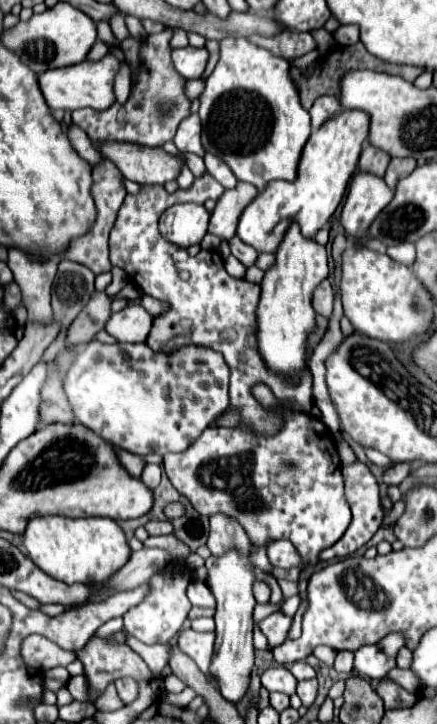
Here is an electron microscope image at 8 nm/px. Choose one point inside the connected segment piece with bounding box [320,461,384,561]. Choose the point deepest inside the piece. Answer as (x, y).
(361, 491)

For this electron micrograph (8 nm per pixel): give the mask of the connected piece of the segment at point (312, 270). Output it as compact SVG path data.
M292 223L276 249L276 261L262 279L262 297L258 305L258 349L268 369L288 375L298 383L298 373L306 369L308 335L314 331L316 311L312 307L312 291L320 279L328 277L326 247L314 239L304 239L300 227Z

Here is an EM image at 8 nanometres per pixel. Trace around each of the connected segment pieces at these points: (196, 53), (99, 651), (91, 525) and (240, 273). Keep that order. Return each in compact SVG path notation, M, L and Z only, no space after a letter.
M188 45L182 49L174 49L172 61L180 75L184 75L186 79L198 79L198 77L202 77L204 69L206 69L208 51L206 51L206 47Z
M98 637L88 641L86 647L78 651L78 659L84 665L84 677L88 679L88 685L96 687L96 691L104 691L108 683L120 677L132 677L136 681L150 683L152 679L166 679L172 675L168 665L160 671L160 675L156 675L130 647Z
M46 515L32 519L24 533L28 557L50 577L72 583L106 583L128 559L130 547L116 521L106 517L68 519Z
M228 257L226 259L226 271L234 277L234 279L244 279L244 275L246 275L246 267L236 259L236 257Z

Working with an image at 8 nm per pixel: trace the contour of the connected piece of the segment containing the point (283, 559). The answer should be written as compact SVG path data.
M274 541L268 545L268 559L272 565L278 565L278 567L286 567L286 569L292 569L292 567L300 567L300 557L294 549L292 543L288 541Z

